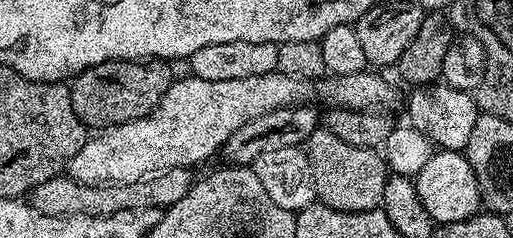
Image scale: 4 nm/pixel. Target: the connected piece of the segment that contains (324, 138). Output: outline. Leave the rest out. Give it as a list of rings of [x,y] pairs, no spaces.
[[[319,129],[304,144],[316,181],[317,202],[337,211],[376,211],[382,206],[388,168],[385,158],[375,148],[348,145],[336,133]]]

